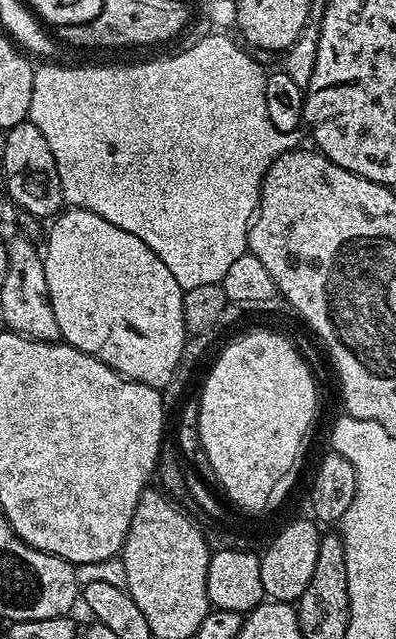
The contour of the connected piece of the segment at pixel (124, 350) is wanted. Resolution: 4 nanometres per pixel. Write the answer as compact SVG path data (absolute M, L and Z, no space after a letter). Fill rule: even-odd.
M82 208L62 211L49 228L49 242L43 246L45 277L51 310L55 310L55 322L60 339L101 360L127 380L137 380L160 389L172 380L180 362L180 352L187 339L183 322L184 291L175 282L175 274L163 266L163 262L135 234L111 226L105 218L91 214Z

